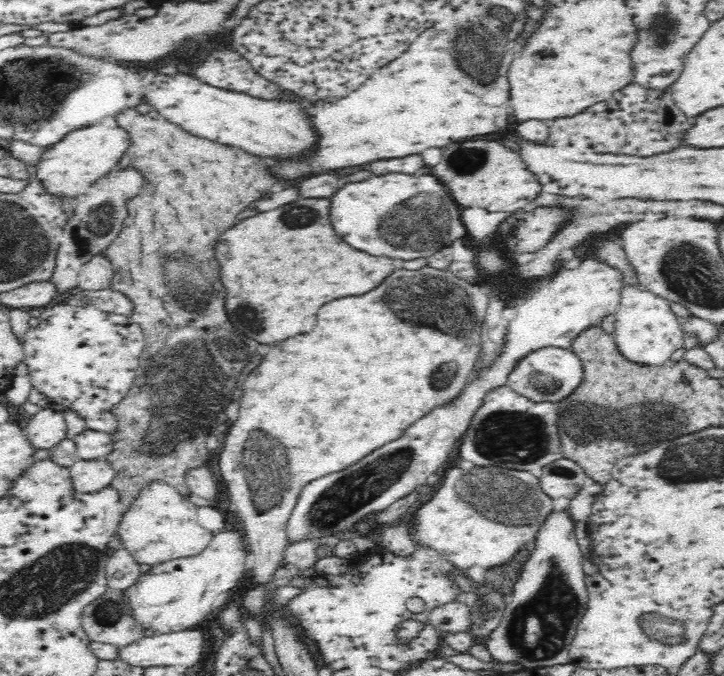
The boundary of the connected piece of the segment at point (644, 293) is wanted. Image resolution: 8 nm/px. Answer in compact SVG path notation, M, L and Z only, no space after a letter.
M648 289L628 291L609 322L618 349L630 361L645 365L664 365L672 354L689 345L682 327L681 311L666 298Z

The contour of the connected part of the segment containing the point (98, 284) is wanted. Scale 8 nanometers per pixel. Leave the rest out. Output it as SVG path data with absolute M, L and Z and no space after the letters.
M102 252L92 257L81 268L75 283L76 286L86 291L109 291L113 277L112 261Z

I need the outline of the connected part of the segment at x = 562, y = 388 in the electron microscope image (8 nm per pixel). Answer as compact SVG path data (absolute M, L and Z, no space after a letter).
M542 348L537 352L530 353L524 360L514 368L513 374L508 376L508 386L518 394L525 396L528 400L536 403L550 402L557 404L562 398L573 394L574 389L581 383L583 369L581 360L571 351L570 348Z

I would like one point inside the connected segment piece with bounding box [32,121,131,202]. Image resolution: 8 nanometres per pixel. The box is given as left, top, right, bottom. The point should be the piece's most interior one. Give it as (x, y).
(83, 155)

